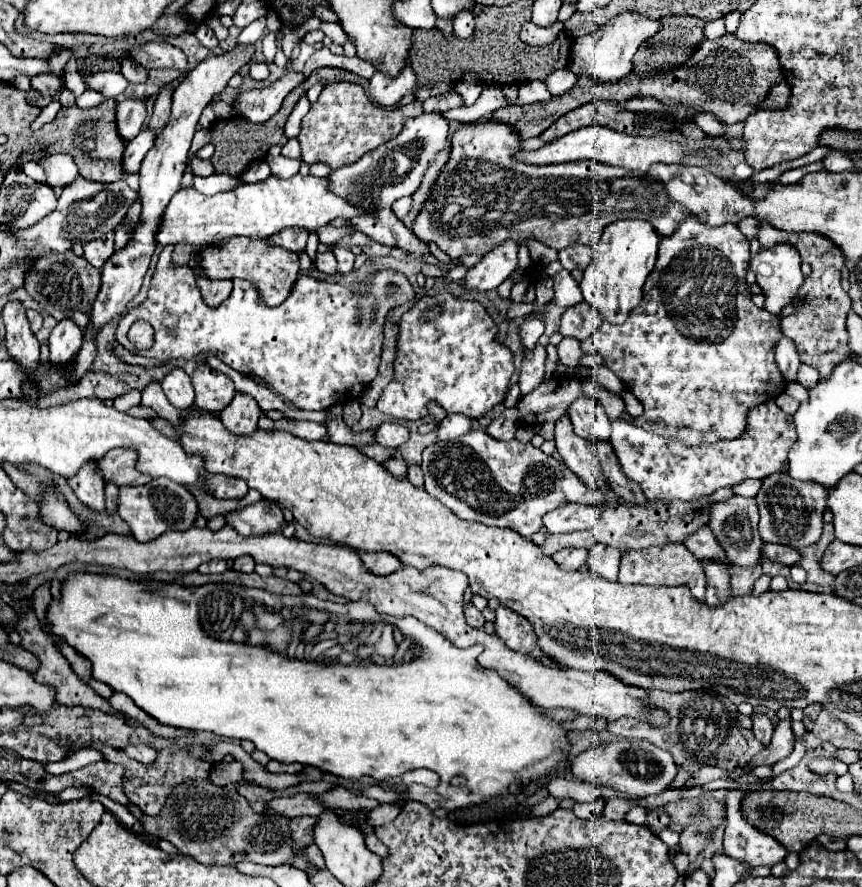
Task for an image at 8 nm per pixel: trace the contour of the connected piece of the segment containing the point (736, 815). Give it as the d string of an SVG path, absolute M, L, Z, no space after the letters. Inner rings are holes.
M733 789L727 795L727 825L725 825L725 841L723 851L725 855L745 861L749 867L759 865L777 865L785 859L787 849L771 835L765 835L751 827L741 811L743 791Z

